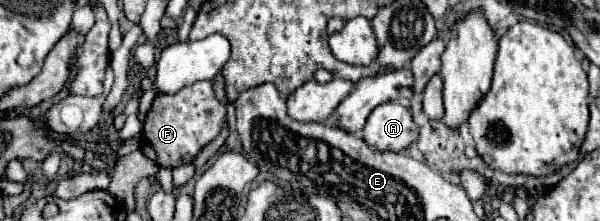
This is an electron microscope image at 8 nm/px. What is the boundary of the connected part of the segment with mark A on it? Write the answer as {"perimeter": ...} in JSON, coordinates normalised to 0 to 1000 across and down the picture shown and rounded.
{"perimeter":[[[637,466],[617,511],[607,575],[607,638],[630,683],[670,683],[700,611],[683,493],[670,466]]]}

